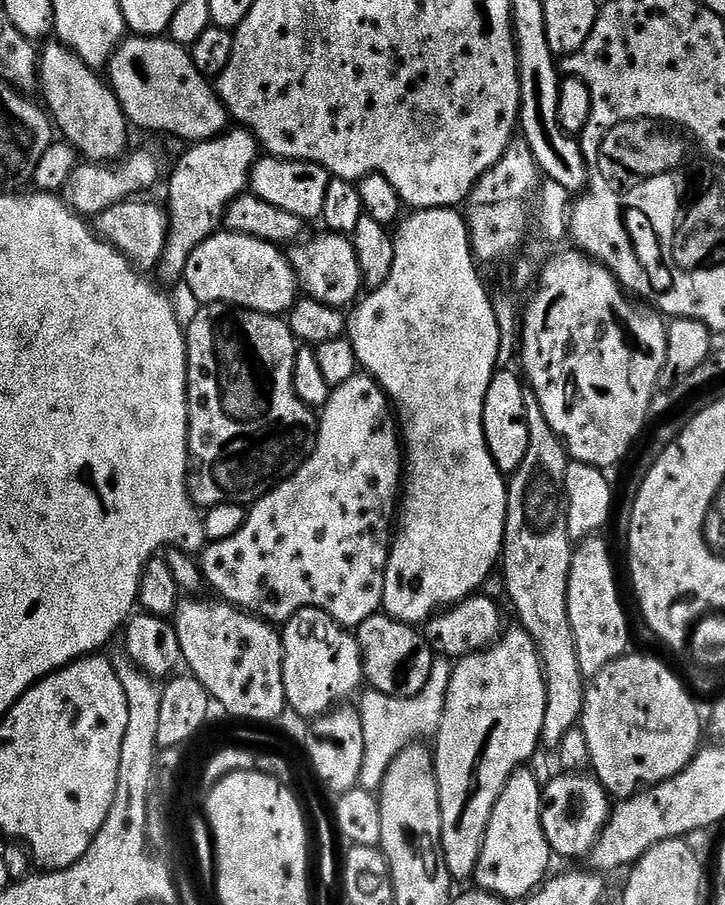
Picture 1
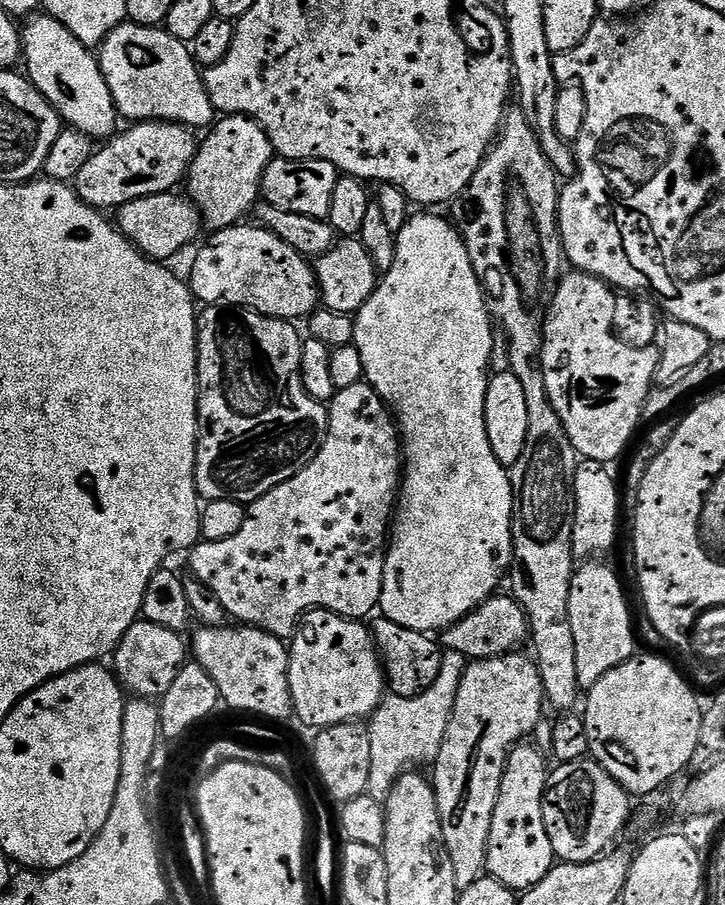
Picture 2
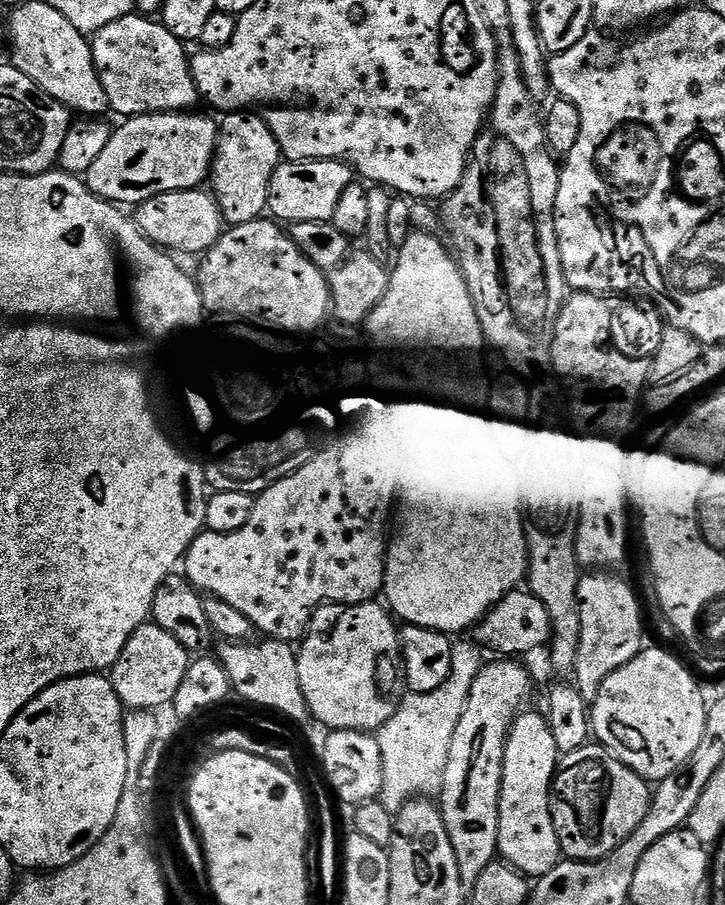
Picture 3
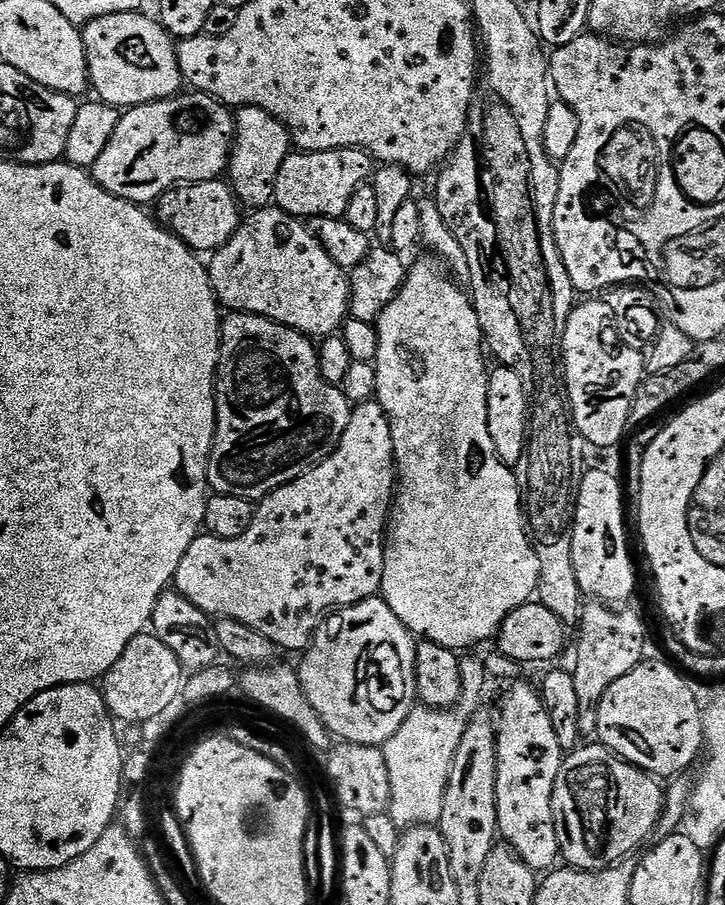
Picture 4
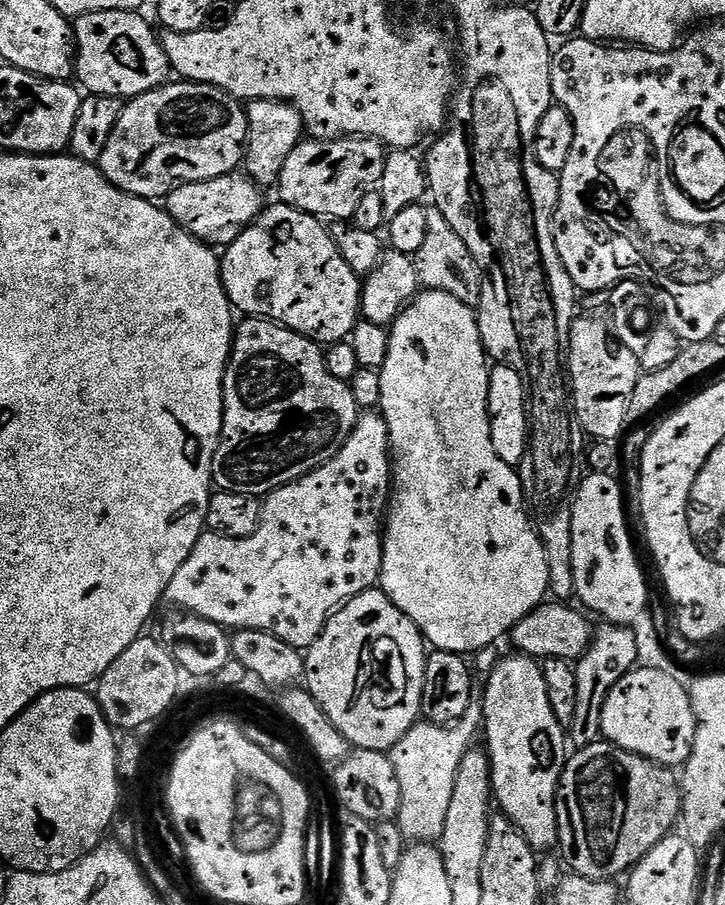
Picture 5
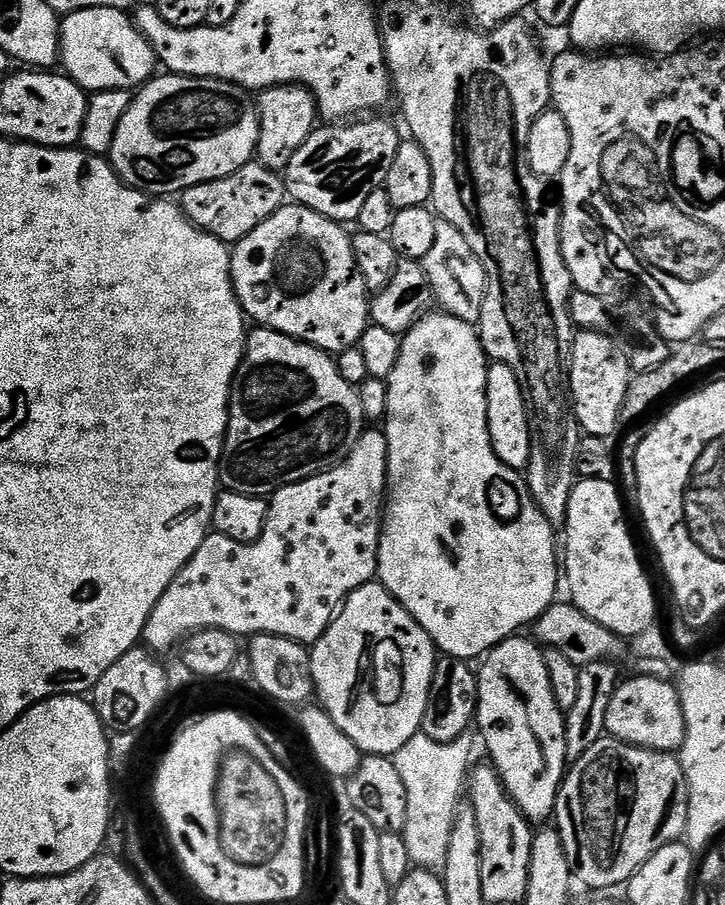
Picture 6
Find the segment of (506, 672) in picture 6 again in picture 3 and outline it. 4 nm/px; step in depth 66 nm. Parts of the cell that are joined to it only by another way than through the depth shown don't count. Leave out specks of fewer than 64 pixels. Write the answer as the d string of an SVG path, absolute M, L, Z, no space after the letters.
M521 711L512 730L508 733L508 741L504 747L504 765L502 766L502 782L500 783L500 817L498 818L499 859L510 868L515 868L525 878L539 878L550 874L554 866L561 863L562 853L558 836L554 830L554 822L550 814L548 796L552 793L552 781L558 771L558 753L554 746L554 734L550 734L550 726L543 715L536 712Z

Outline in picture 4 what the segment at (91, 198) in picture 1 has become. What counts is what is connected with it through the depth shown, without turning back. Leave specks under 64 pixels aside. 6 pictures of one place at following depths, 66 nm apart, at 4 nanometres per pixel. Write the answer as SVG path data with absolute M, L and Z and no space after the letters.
M184 90L165 100L155 100L127 109L121 115L106 150L102 150L102 155L90 171L98 186L102 186L102 190L106 190L111 196L128 200L132 204L148 206L159 200L163 192L169 192L171 188L181 184L196 184L200 180L223 177L235 138L236 117L229 105L204 92Z

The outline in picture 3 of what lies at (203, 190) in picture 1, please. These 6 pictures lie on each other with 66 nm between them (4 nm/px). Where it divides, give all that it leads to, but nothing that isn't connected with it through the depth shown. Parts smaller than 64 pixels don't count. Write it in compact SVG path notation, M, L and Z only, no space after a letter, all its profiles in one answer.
M252 110L230 112L218 128L216 156L212 159L210 191L215 196L229 225L245 224L261 219L268 212L270 178L282 162L278 138L263 116Z

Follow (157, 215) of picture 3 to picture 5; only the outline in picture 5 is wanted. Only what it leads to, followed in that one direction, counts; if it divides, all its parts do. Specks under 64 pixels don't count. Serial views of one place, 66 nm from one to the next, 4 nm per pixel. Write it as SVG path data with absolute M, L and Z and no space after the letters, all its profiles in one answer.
M237 170L202 182L179 184L168 193L166 210L182 230L206 245L223 250L259 218L266 207L263 195L265 193L259 184L255 184L243 171Z

